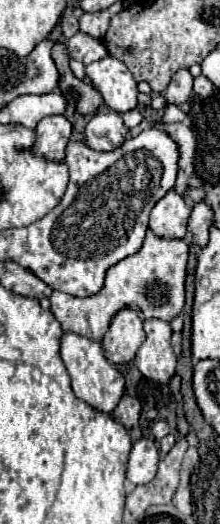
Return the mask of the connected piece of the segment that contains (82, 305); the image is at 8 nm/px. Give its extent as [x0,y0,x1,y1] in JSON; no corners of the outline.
[51,230,189,342]

